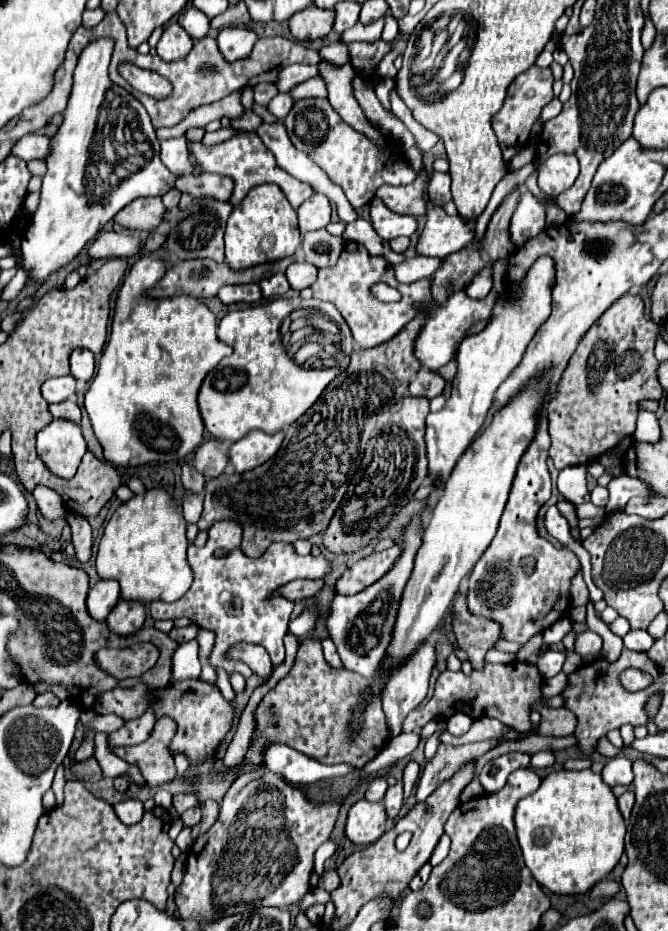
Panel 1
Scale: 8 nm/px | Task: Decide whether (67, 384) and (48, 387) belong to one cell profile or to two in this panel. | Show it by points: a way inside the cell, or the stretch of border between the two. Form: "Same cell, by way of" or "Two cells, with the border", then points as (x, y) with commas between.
Same cell, by way of (58, 383)

